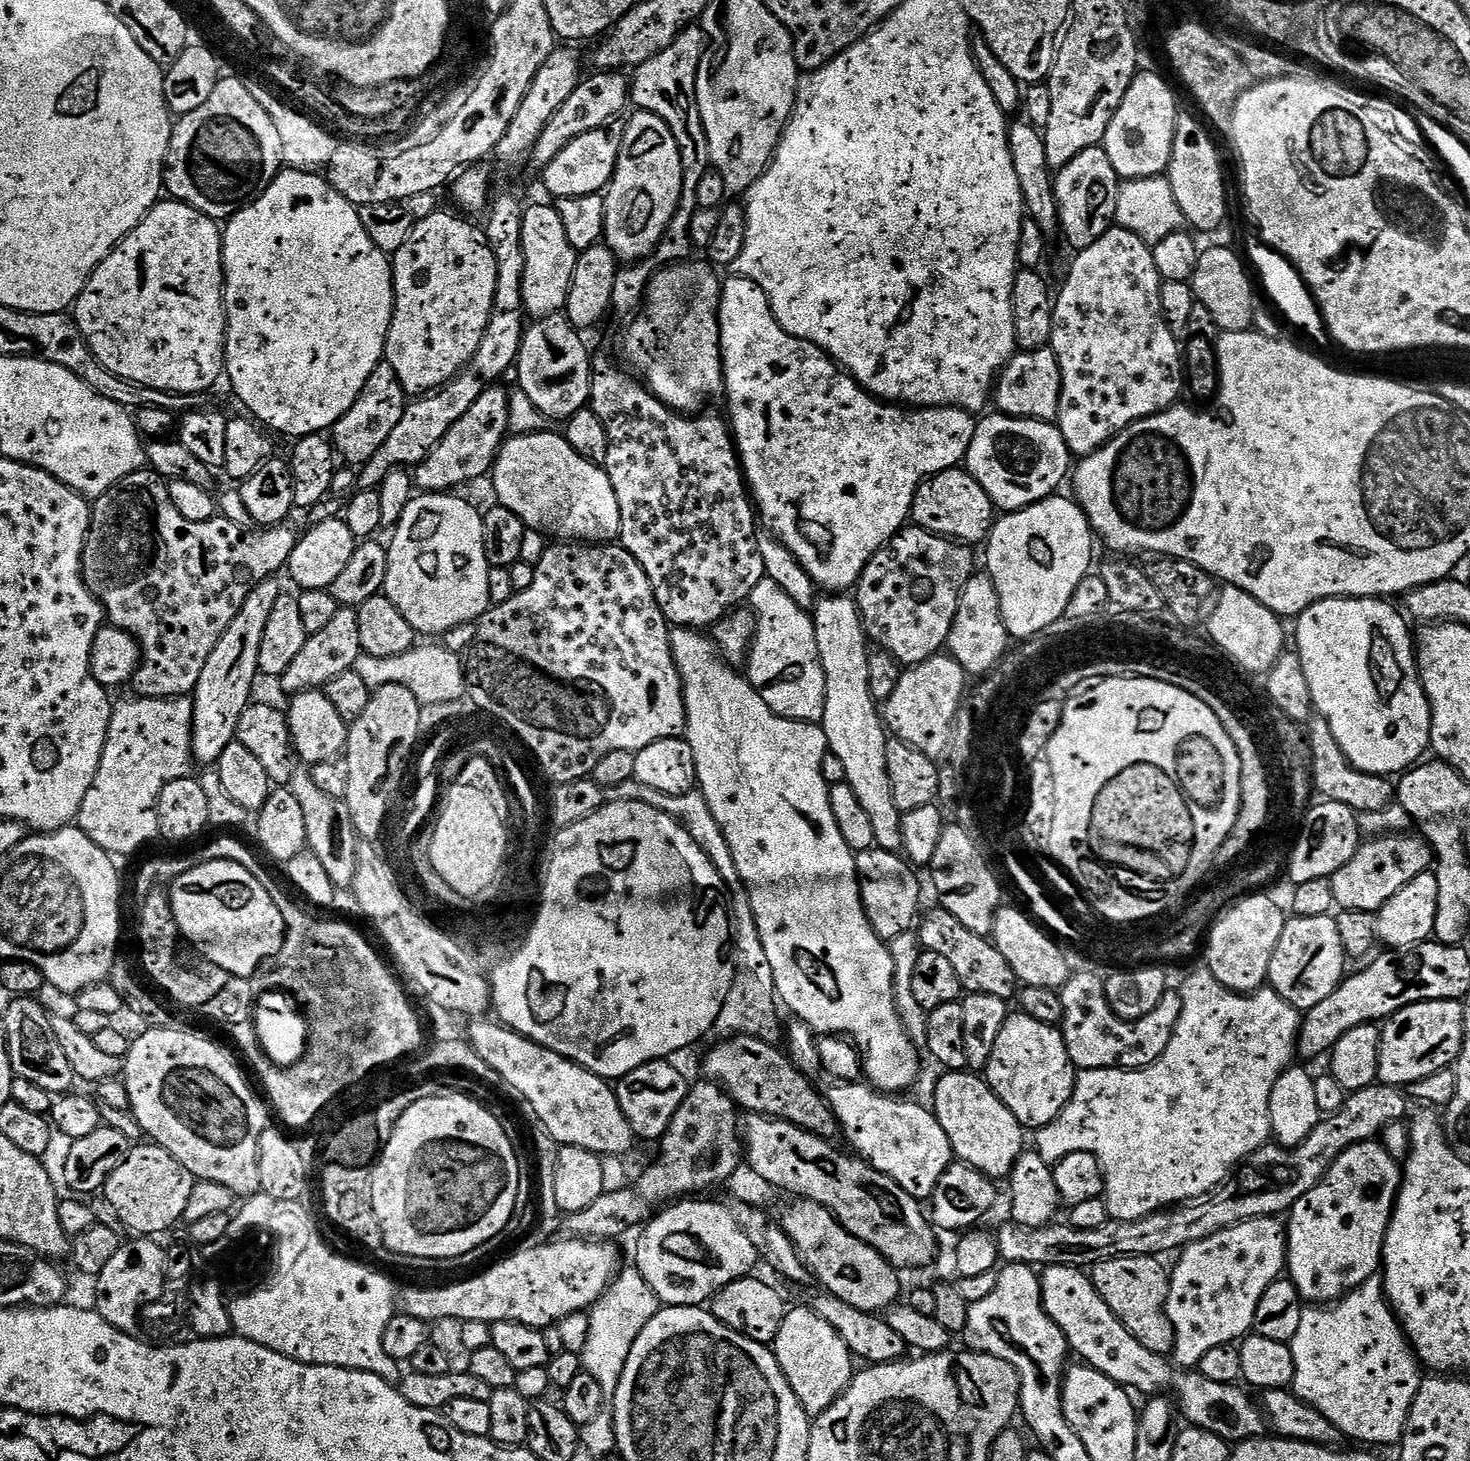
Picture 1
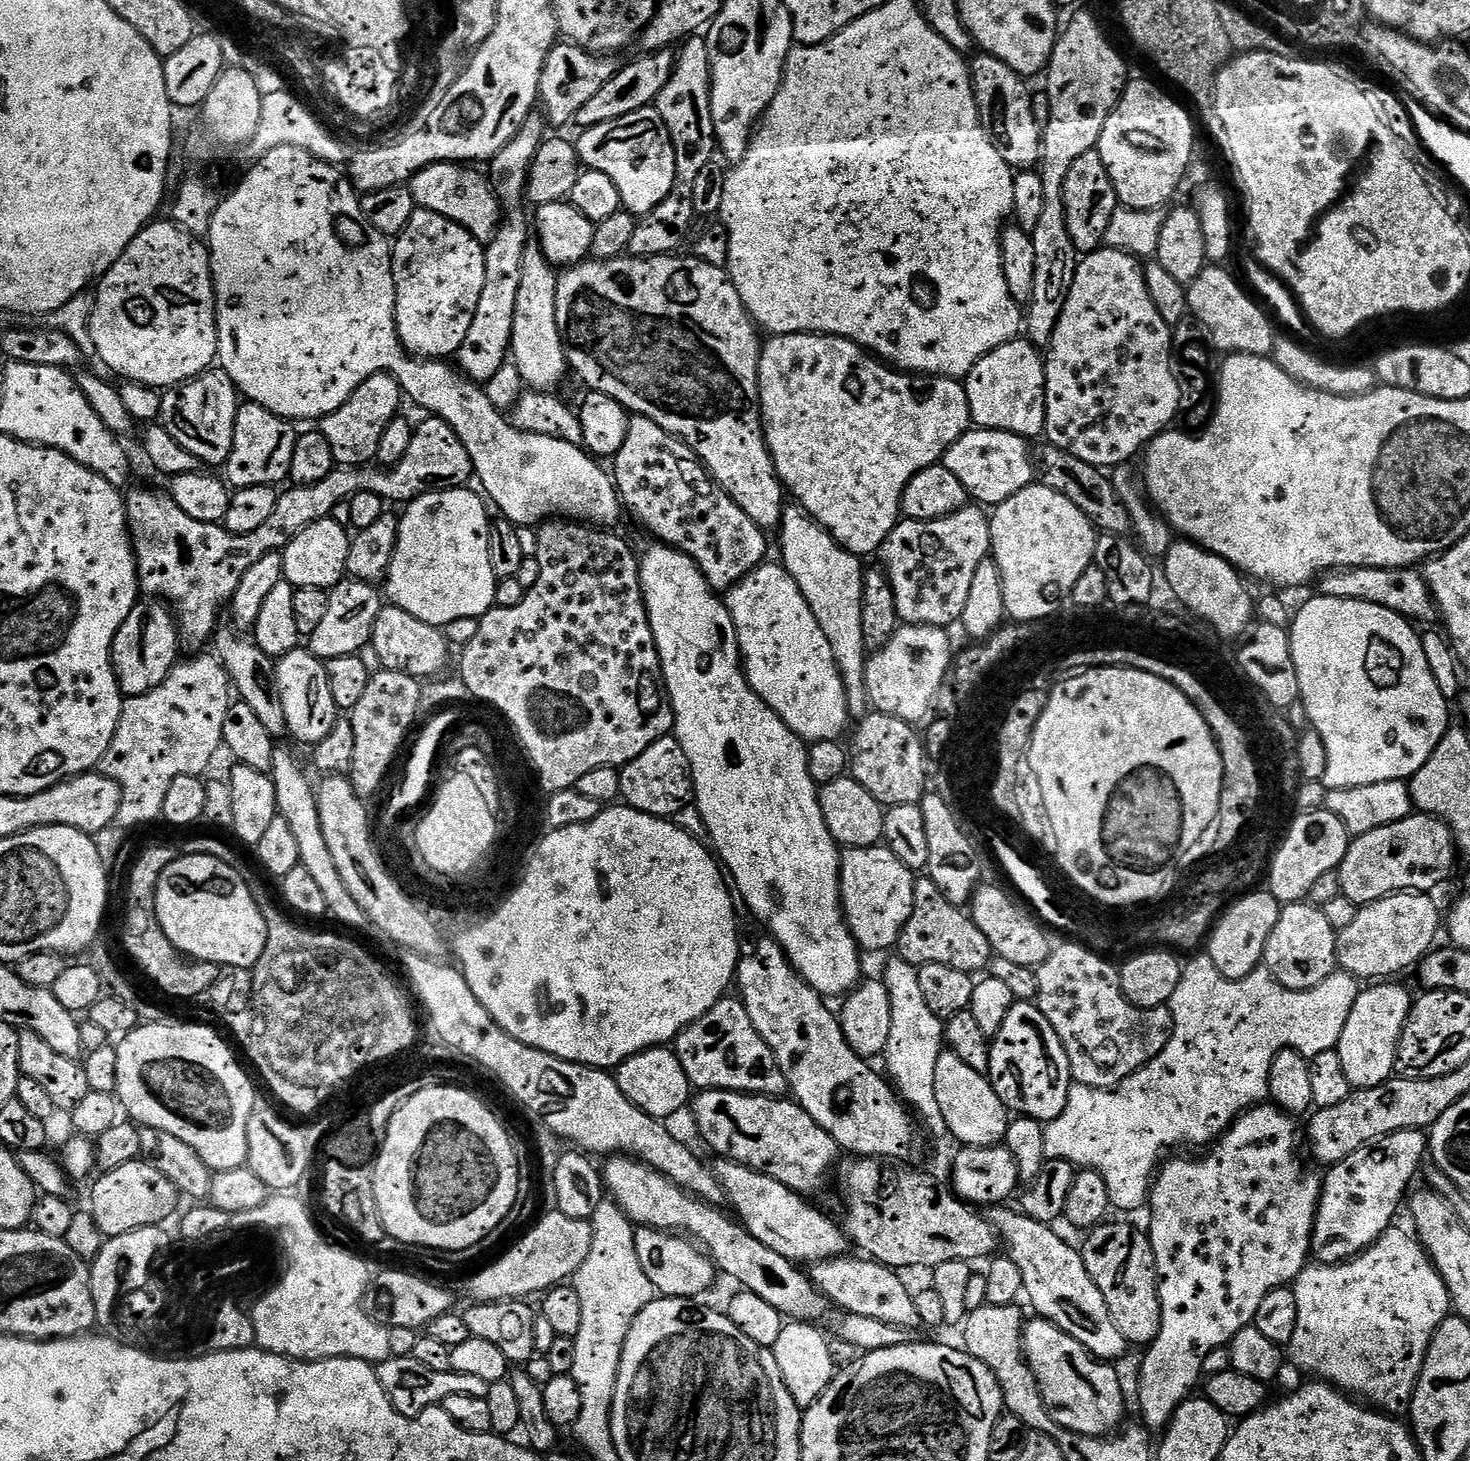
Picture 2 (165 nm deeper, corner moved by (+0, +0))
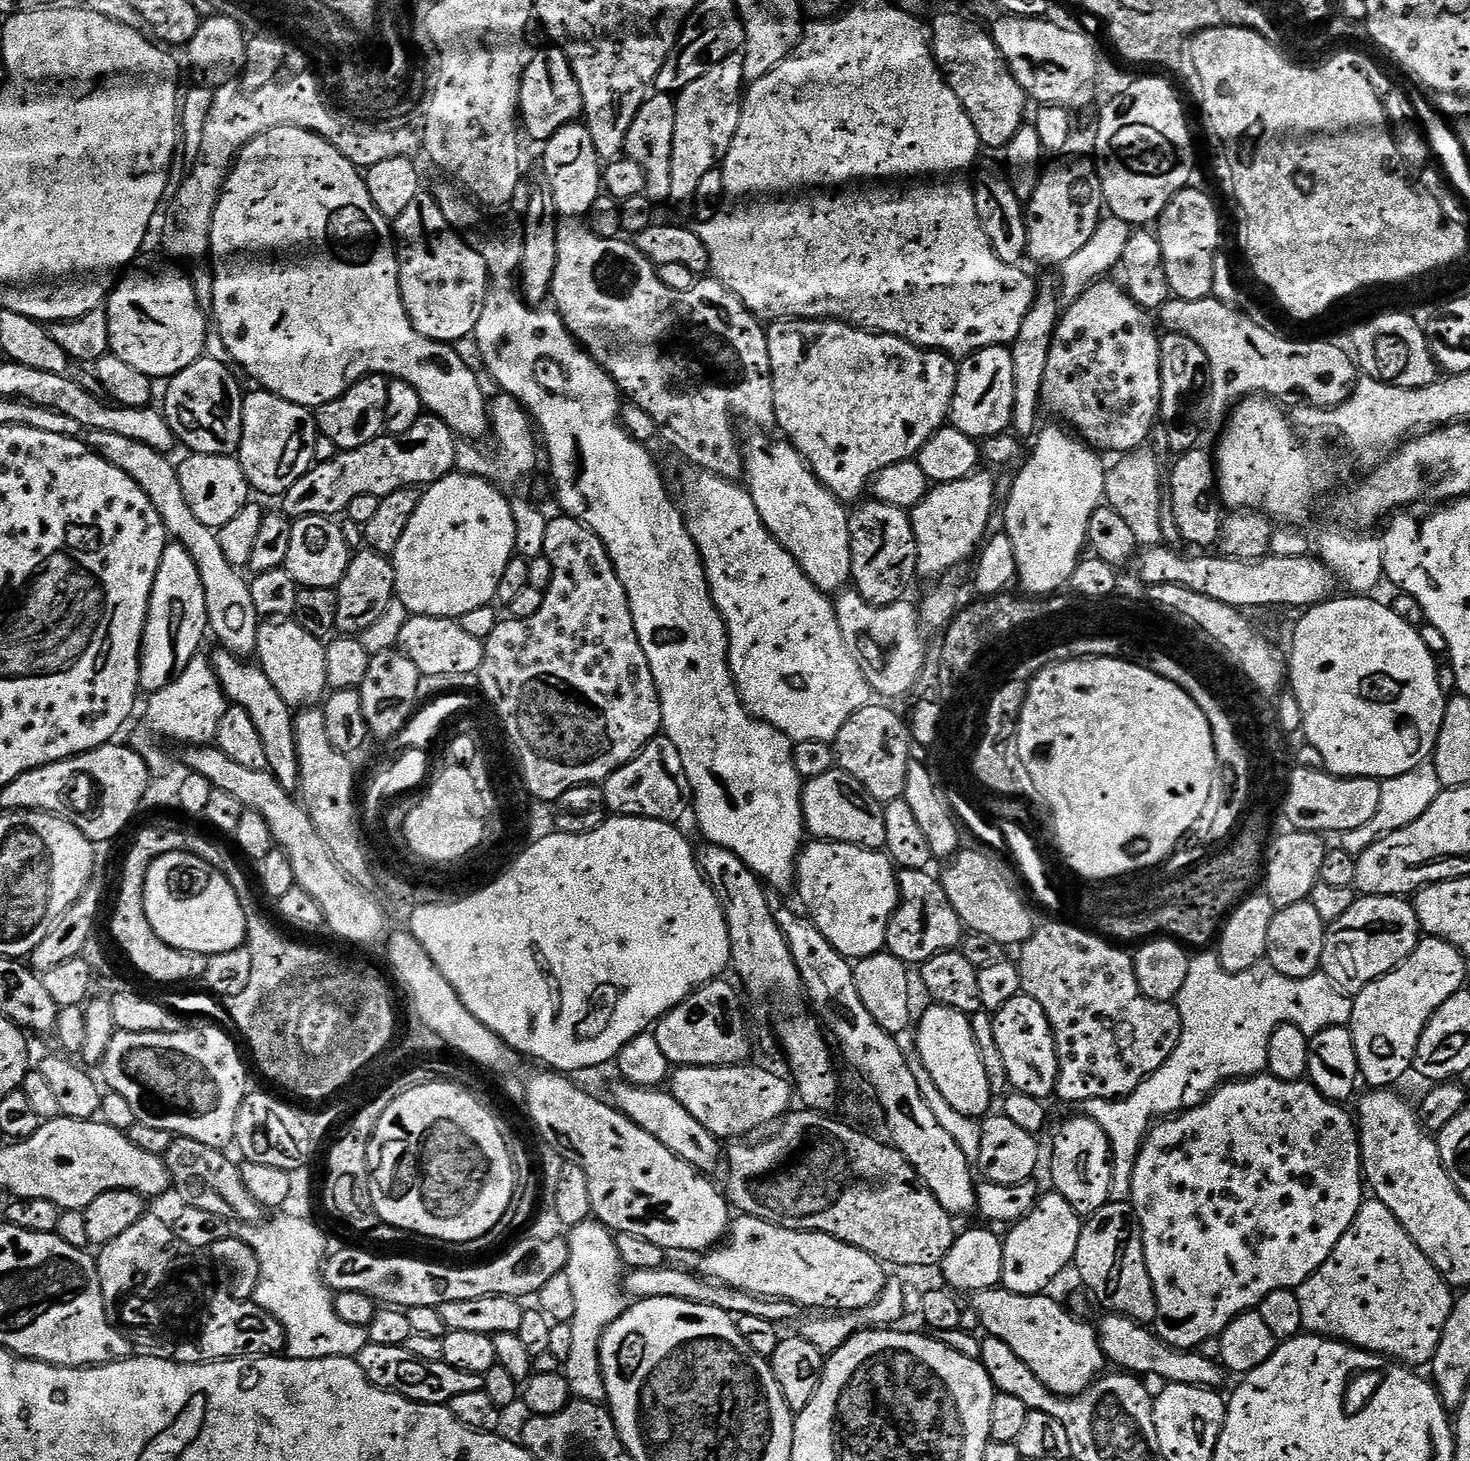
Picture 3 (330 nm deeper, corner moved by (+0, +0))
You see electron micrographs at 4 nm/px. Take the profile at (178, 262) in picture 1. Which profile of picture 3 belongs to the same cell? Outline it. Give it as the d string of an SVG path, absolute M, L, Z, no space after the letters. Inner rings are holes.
M167 263L161 268L129 271L129 276L117 288L111 289L106 300L111 355L122 358L122 362L134 366L134 370L156 382L177 376L186 370L186 366L205 355L207 326L210 323L205 309L198 306L191 279L185 273L183 276L175 263Z

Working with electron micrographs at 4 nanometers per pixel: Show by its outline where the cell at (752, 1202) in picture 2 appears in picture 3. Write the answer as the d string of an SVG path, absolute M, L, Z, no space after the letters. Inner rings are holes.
M619 1082L612 1088L611 1103L626 1118L630 1118L646 1134L658 1138L666 1150L670 1150L678 1158L694 1166L699 1172L712 1174L716 1167L722 1164L722 1141L719 1136L710 1134L702 1123L686 1110L678 1098L672 1096L671 1091L660 1088L643 1088L627 1082Z

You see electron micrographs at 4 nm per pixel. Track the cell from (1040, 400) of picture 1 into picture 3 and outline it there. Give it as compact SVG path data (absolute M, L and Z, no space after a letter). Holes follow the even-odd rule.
M990 346L959 361L956 389L950 413L951 427L983 442L989 436L1003 436L1012 428L1014 414L1014 358L1011 347Z

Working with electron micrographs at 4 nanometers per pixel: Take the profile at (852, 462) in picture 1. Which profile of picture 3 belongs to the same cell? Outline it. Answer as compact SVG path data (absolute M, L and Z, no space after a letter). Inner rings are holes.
M777 320L767 325L770 366L772 367L772 385L774 386L775 427L781 428L789 444L800 453L812 472L825 484L841 502L859 501L864 491L869 491L879 472L894 466L903 460L919 457L922 446L939 428L945 427L952 411L952 399L956 389L958 364L946 352L933 352L919 348L897 336L886 336L879 332L868 332L865 328L856 328L853 324L843 324L841 320Z

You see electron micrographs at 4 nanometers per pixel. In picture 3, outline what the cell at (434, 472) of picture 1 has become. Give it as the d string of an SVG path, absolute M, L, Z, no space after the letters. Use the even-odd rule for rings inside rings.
M424 414L401 436L381 434L366 442L366 446L358 446L349 452L340 450L333 460L319 461L283 495L283 515L293 521L307 516L336 518L347 513L350 502L362 494L383 498L403 488L419 489L438 482L452 475L456 467L457 445L457 437L444 420Z

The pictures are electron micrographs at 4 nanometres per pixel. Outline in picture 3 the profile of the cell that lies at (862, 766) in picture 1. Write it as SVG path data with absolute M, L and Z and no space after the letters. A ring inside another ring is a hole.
M752 436L742 444L746 487L758 506L770 534L796 559L819 592L836 594L849 587L852 579L849 509L821 484L800 453L787 439L771 440Z

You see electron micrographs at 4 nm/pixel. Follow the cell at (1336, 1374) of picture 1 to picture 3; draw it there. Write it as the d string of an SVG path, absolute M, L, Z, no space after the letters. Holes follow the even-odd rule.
M1375 1198L1365 1199L1364 1206L1360 1209L1358 1215L1356 1215L1356 1220L1353 1222L1352 1228L1346 1230L1346 1234L1342 1234L1342 1238L1338 1242L1338 1246L1334 1246L1330 1258L1326 1258L1326 1262L1322 1267L1310 1279L1302 1282L1299 1288L1295 1289L1295 1294L1298 1298L1298 1303L1302 1306L1302 1322L1304 1323L1305 1333L1329 1336L1332 1340L1339 1340L1345 1344L1352 1345L1354 1348L1361 1348L1363 1352L1377 1352L1385 1358L1393 1356L1396 1362L1404 1366L1420 1366L1416 1364L1424 1364L1424 1366L1431 1365L1434 1354L1438 1350L1440 1339L1446 1330L1446 1322L1450 1318L1454 1303L1453 1289L1444 1280L1444 1277L1441 1276L1439 1270L1430 1263L1426 1258L1426 1254L1422 1254L1420 1247L1412 1241L1410 1234L1406 1234L1406 1230L1398 1222L1398 1218L1394 1218L1391 1210L1382 1201Z

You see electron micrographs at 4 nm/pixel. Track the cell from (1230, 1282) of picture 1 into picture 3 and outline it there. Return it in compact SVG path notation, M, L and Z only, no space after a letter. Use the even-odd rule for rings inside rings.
M1261 1074L1258 1076L1250 1076L1242 1080L1234 1080L1227 1084L1221 1084L1203 1104L1199 1104L1196 1108L1187 1109L1171 1118L1164 1118L1159 1121L1149 1131L1144 1144L1140 1147L1140 1153L1136 1159L1134 1166L1134 1174L1132 1175L1132 1195L1130 1203L1136 1209L1140 1225L1142 1226L1142 1234L1144 1235L1144 1253L1146 1254L1146 1266L1150 1270L1150 1282L1154 1282L1154 1294L1158 1298L1158 1316L1154 1321L1154 1331L1156 1335L1161 1336L1171 1348L1179 1348L1181 1350L1196 1350L1202 1342L1214 1340L1219 1337L1220 1333L1226 1330L1226 1326L1234 1318L1238 1318L1243 1312L1251 1312L1259 1309L1260 1303L1266 1298L1266 1294L1270 1294L1279 1288L1299 1288L1302 1282L1306 1282L1322 1267L1326 1262L1326 1258L1330 1258L1330 1254L1334 1250L1334 1246L1338 1246L1338 1242L1342 1238L1342 1234L1346 1234L1346 1230L1352 1228L1356 1215L1364 1206L1366 1199L1366 1181L1364 1178L1364 1166L1360 1163L1360 1133L1358 1124L1355 1119L1348 1117L1347 1107L1341 1106L1335 1100L1327 1100L1326 1097L1317 1090L1311 1082L1304 1080L1279 1080L1278 1077L1271 1074Z

